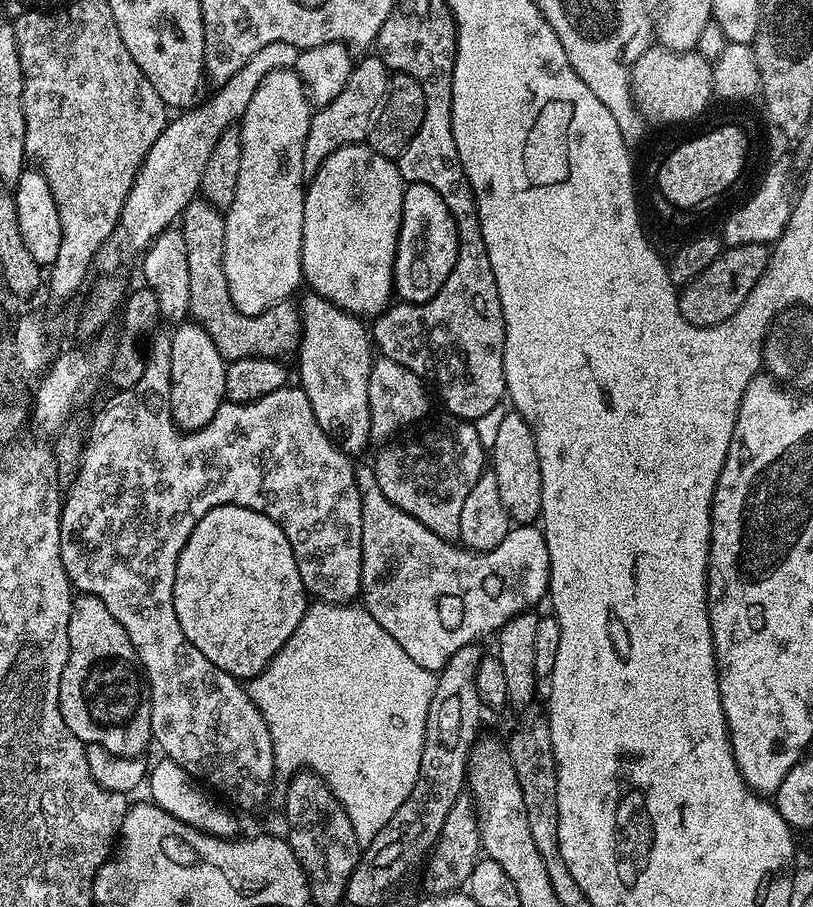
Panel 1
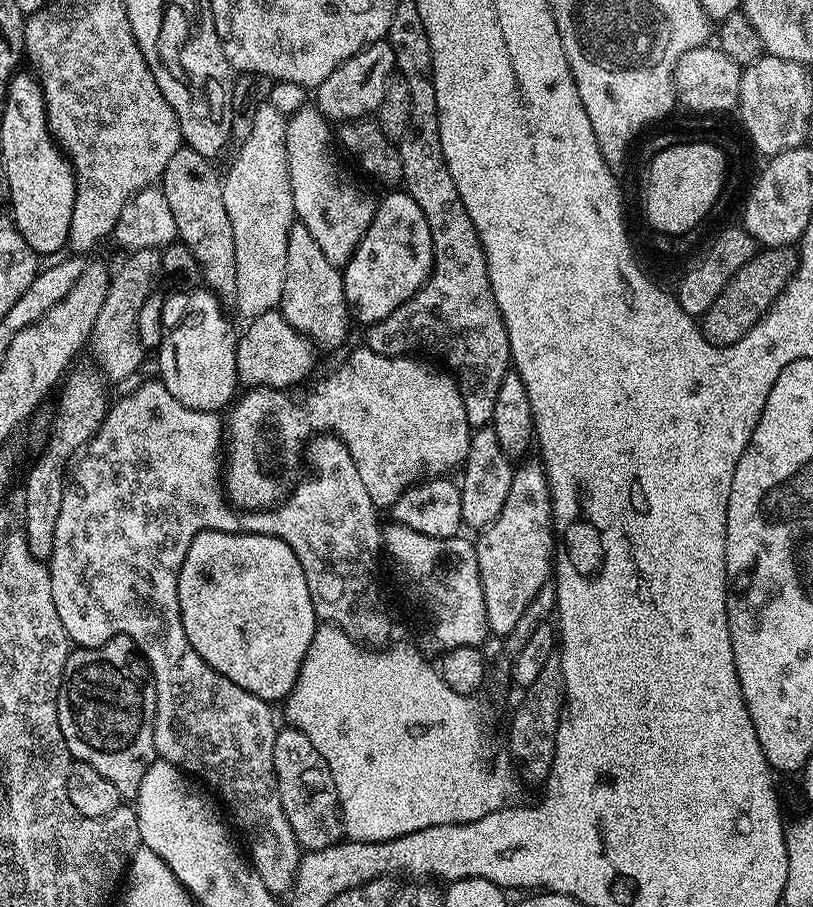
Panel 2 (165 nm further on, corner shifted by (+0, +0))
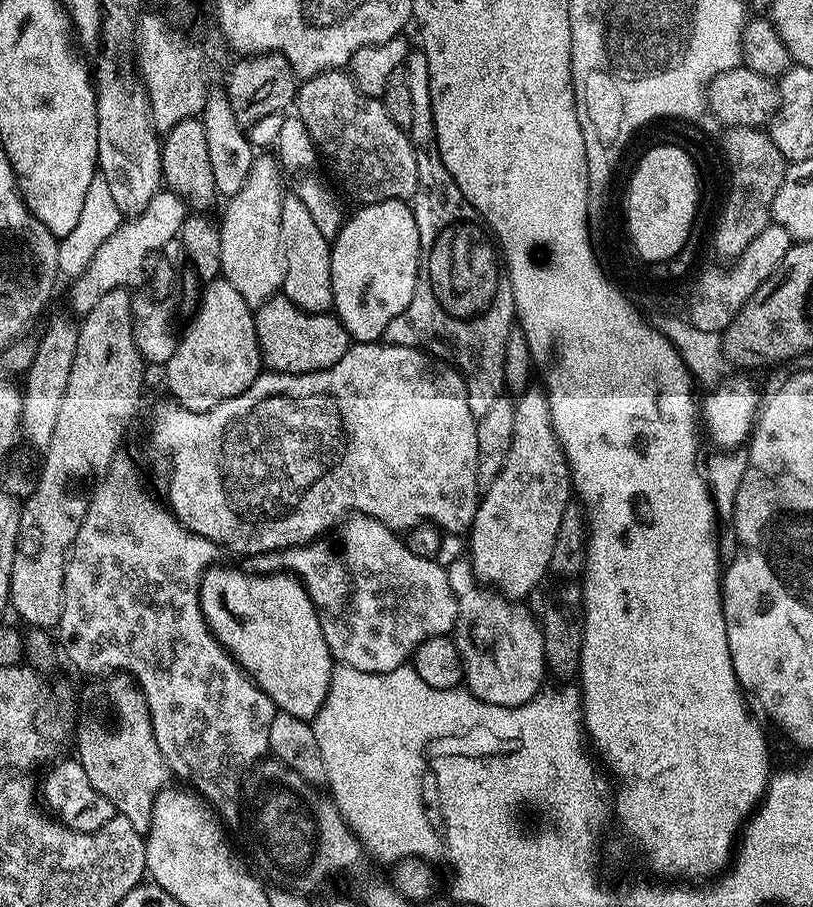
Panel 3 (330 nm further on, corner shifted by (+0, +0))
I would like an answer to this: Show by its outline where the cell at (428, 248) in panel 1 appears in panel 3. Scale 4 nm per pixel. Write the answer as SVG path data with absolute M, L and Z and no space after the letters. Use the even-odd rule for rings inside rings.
M387 200L386 202L378 202L377 204L366 204L357 207L357 212L347 217L343 226L340 227L340 233L336 239L331 241L332 245L332 308L334 315L340 319L342 326L348 331L349 337L353 341L361 344L371 344L379 341L384 335L386 326L390 322L394 322L394 318L398 318L398 314L402 314L402 310L406 310L406 306L410 306L410 298L414 298L414 286L416 279L420 273L420 239L418 238L418 222L414 222L414 214L411 207L403 200Z

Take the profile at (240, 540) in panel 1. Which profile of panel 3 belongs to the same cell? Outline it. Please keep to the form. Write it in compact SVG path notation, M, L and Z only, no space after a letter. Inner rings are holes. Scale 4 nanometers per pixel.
M209 567L205 571L204 577L200 579L200 609L214 639L240 665L240 670L245 672L248 678L254 681L256 686L261 688L272 699L273 704L276 705L279 711L286 714L294 714L294 718L302 718L306 721L311 721L316 717L328 693L334 661L332 659L332 651L326 646L326 638L322 634L322 626L320 625L320 619L316 613L314 602L308 597L308 591L306 591L299 579L295 580L292 576L283 576L280 572L274 573L273 576L255 576L252 572L239 572L236 568Z

